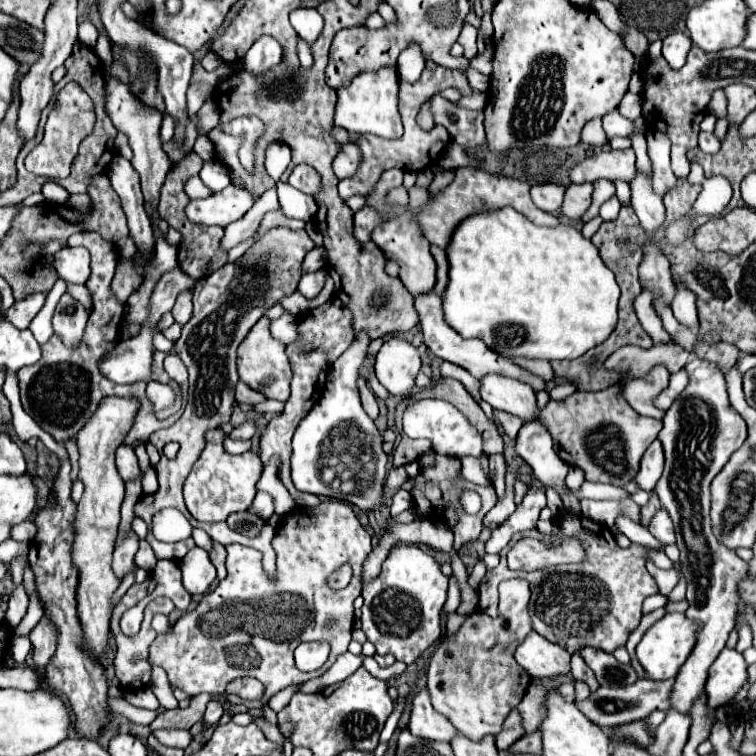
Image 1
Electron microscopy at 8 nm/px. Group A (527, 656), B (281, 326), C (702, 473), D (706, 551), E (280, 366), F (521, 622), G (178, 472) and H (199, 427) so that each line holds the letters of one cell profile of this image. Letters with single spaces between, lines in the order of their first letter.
A
B
C D
E
F
G H

